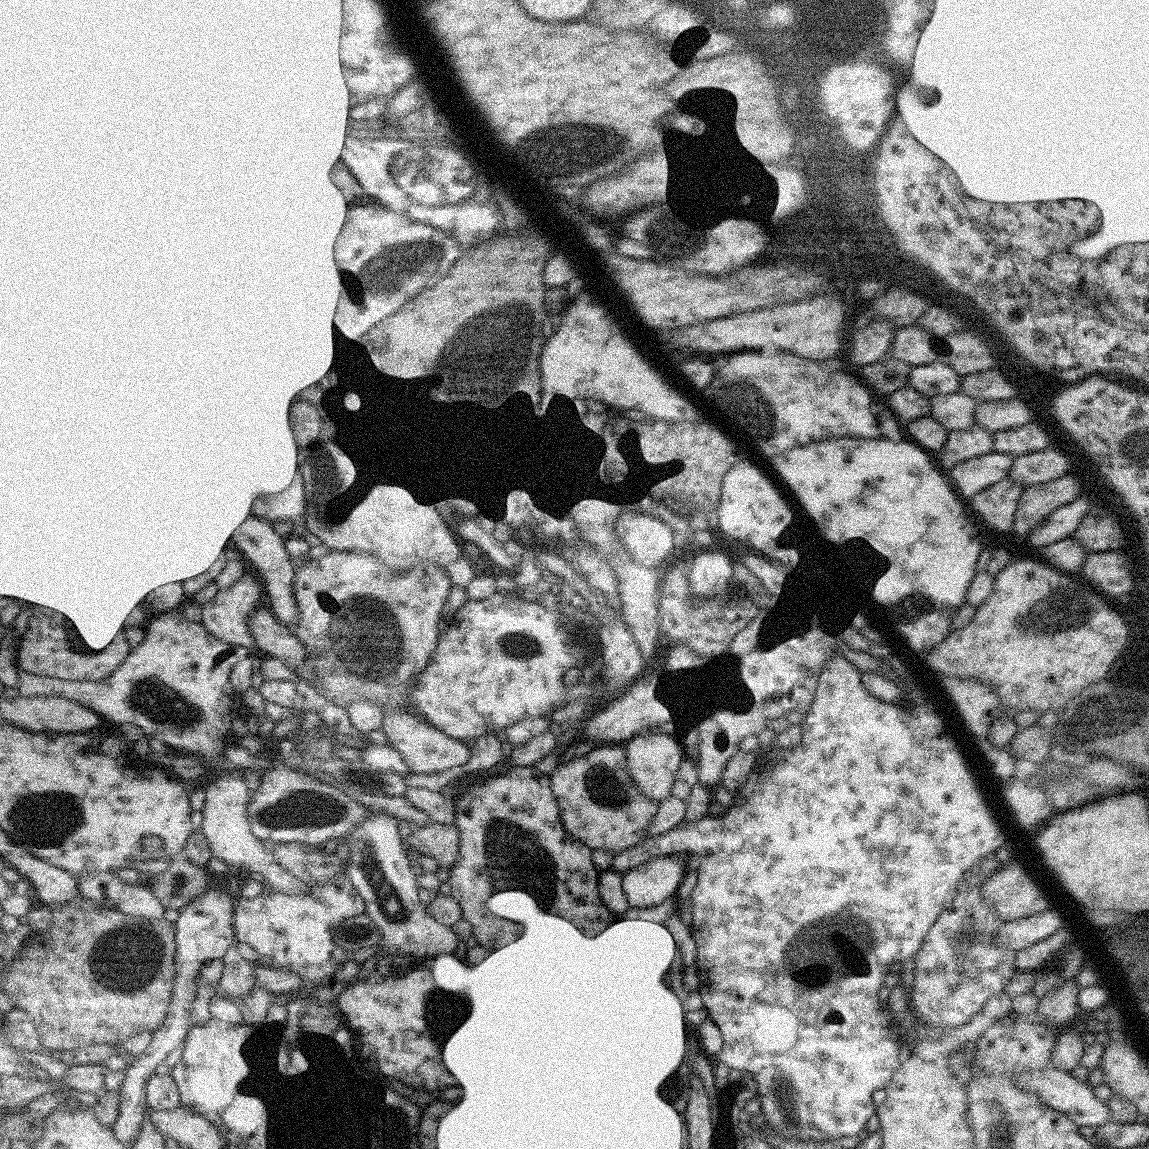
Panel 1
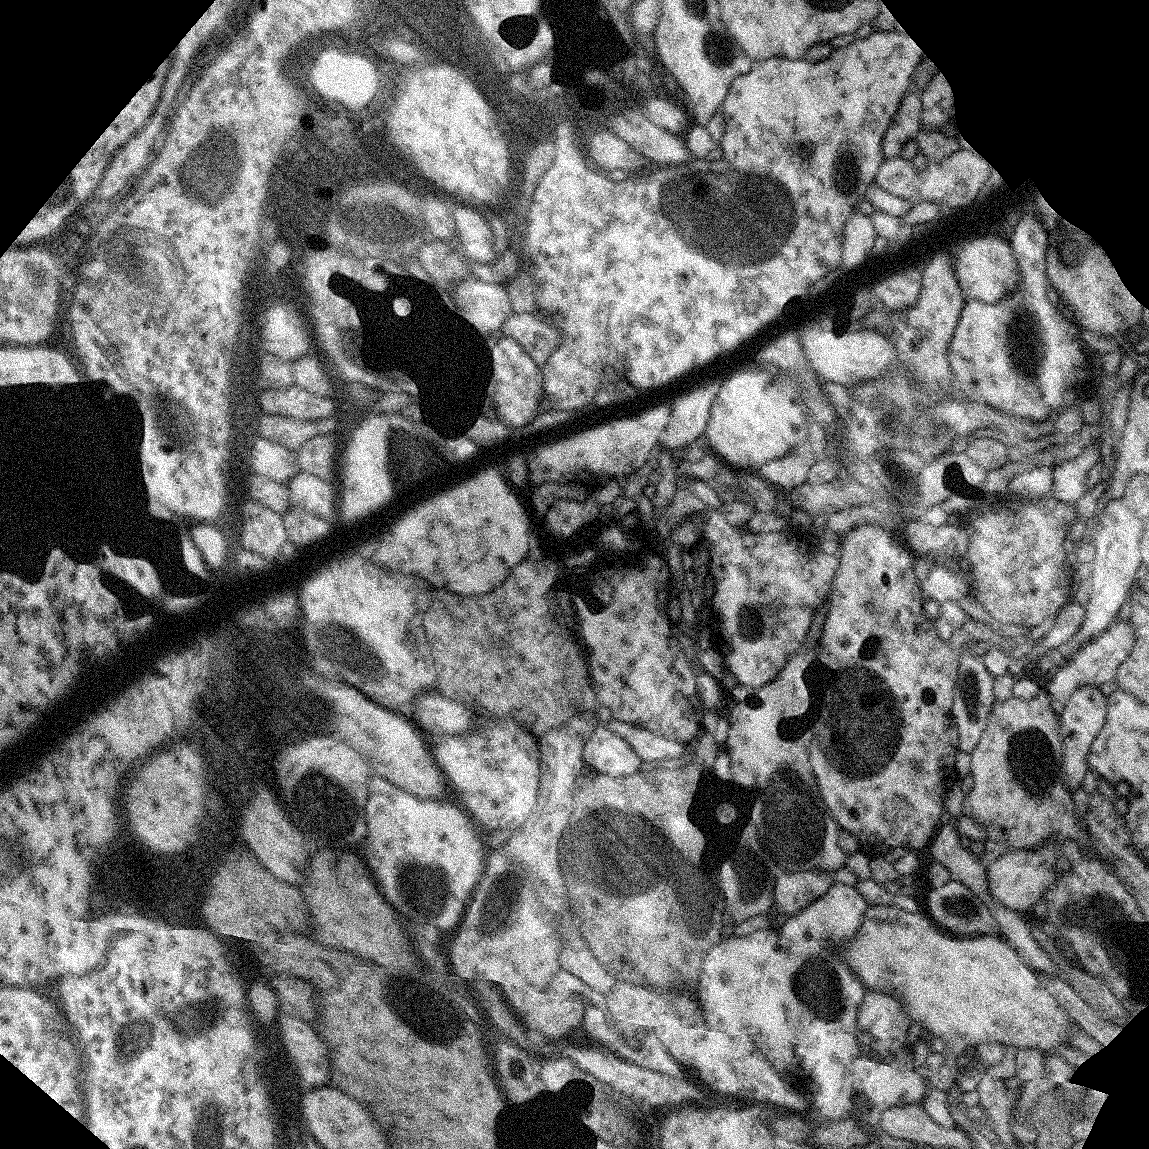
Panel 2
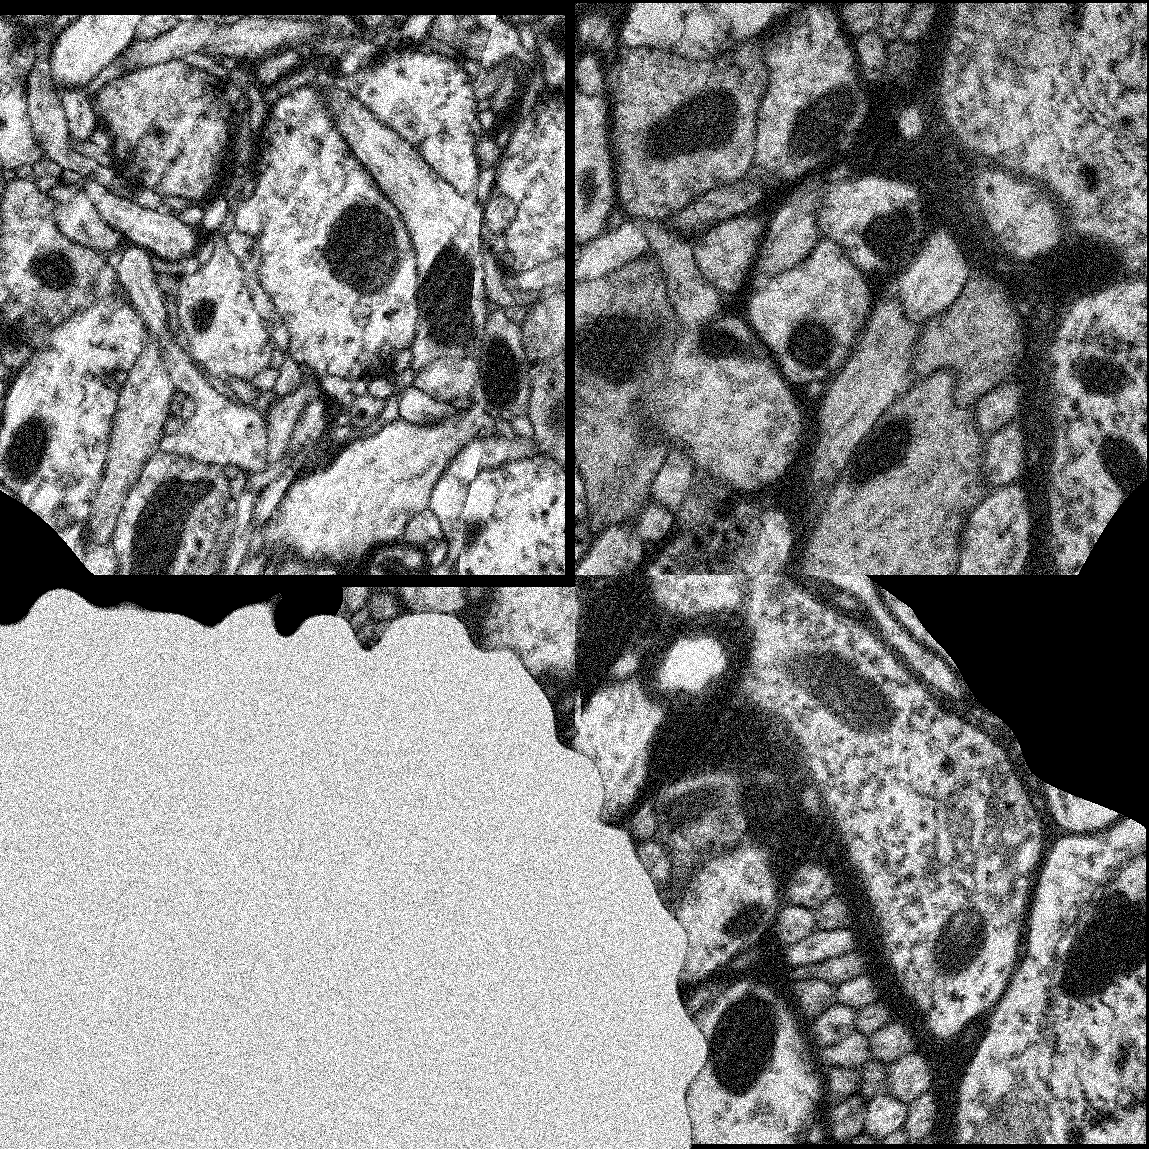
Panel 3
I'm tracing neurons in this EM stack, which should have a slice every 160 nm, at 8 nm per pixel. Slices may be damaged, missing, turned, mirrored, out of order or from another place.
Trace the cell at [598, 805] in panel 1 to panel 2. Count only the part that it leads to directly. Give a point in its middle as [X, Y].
[786, 472]

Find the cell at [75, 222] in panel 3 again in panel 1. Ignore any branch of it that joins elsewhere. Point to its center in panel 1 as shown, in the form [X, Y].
[227, 827]

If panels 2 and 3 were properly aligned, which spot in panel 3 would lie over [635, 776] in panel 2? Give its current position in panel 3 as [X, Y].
[596, 277]

